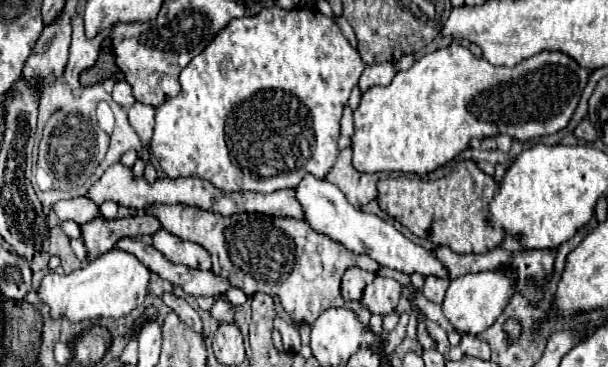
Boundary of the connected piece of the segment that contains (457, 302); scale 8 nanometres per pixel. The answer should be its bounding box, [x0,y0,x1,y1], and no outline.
[444,267,516,335]

